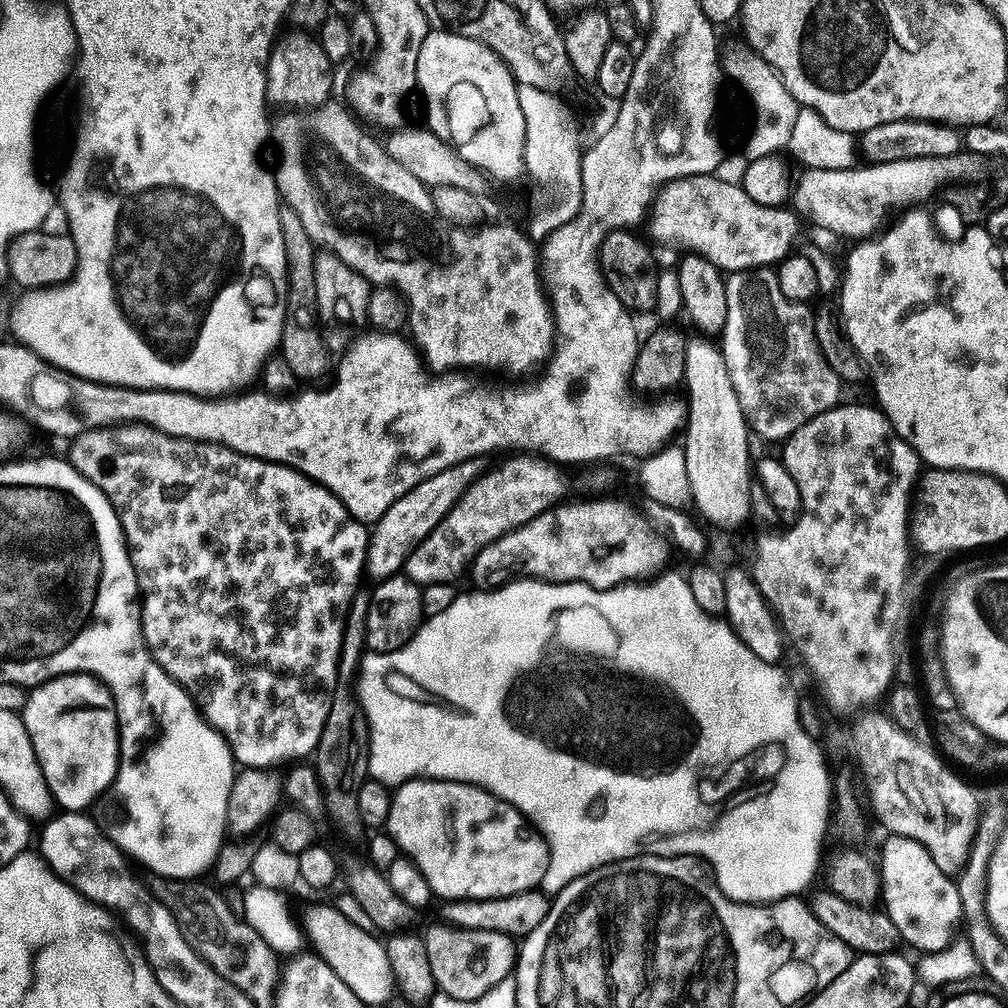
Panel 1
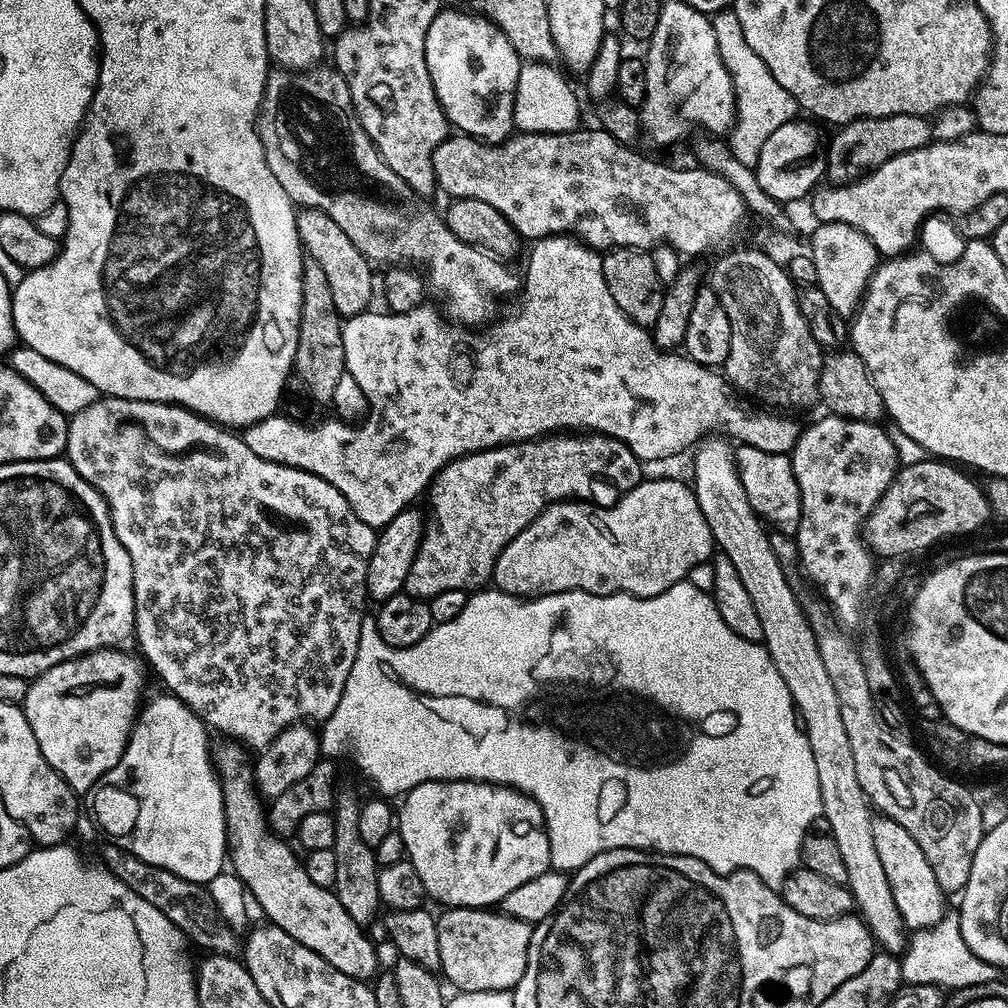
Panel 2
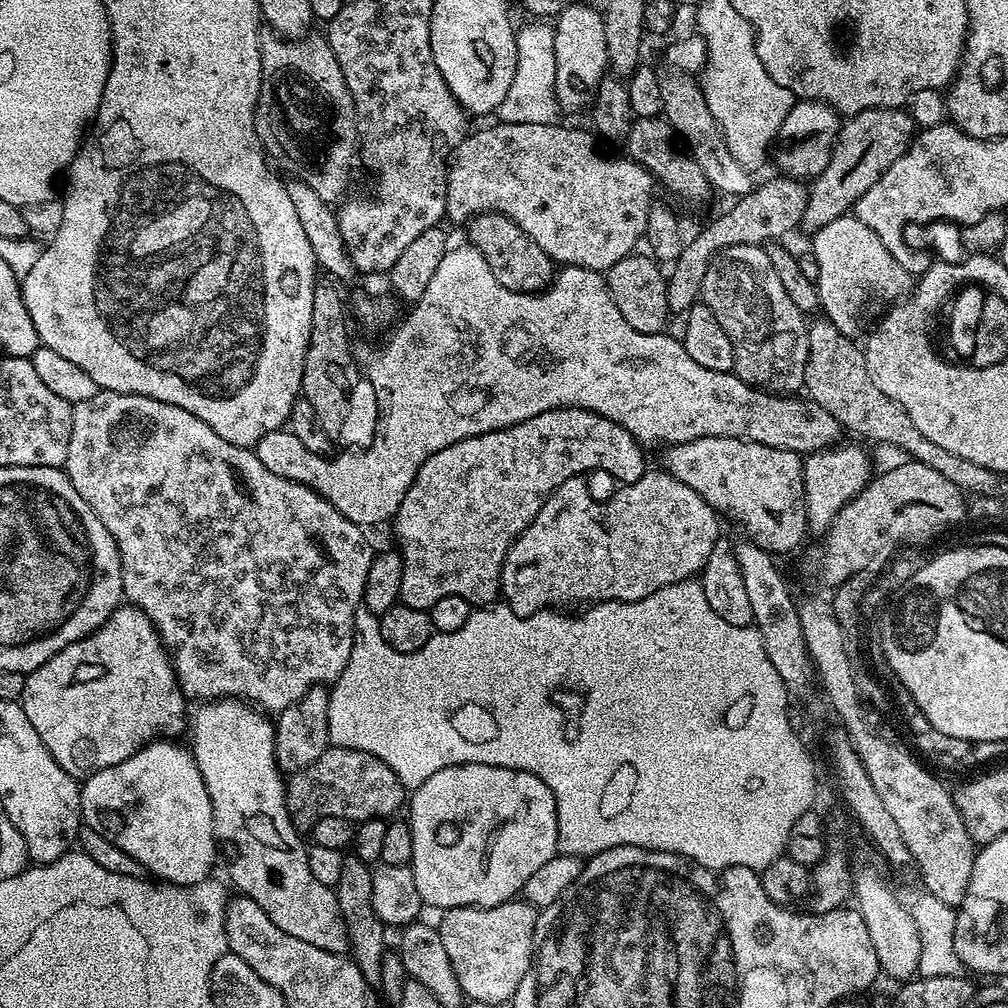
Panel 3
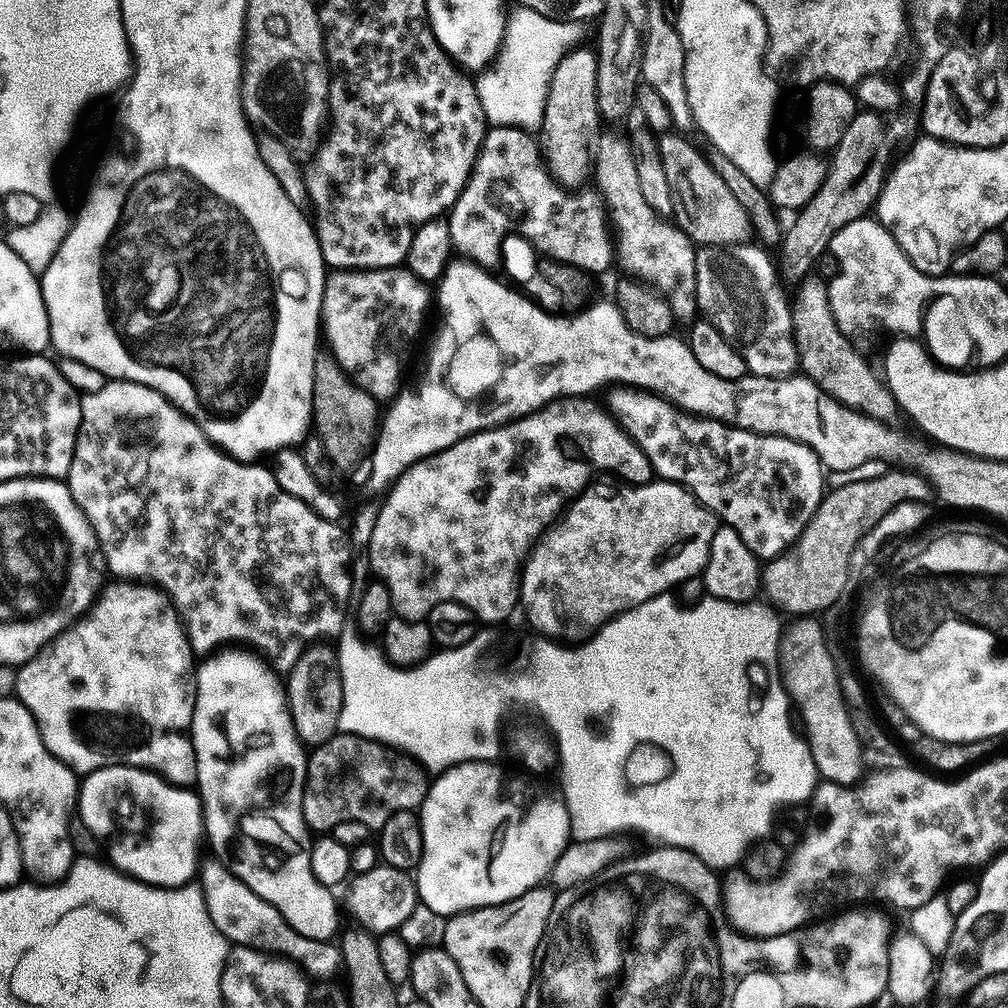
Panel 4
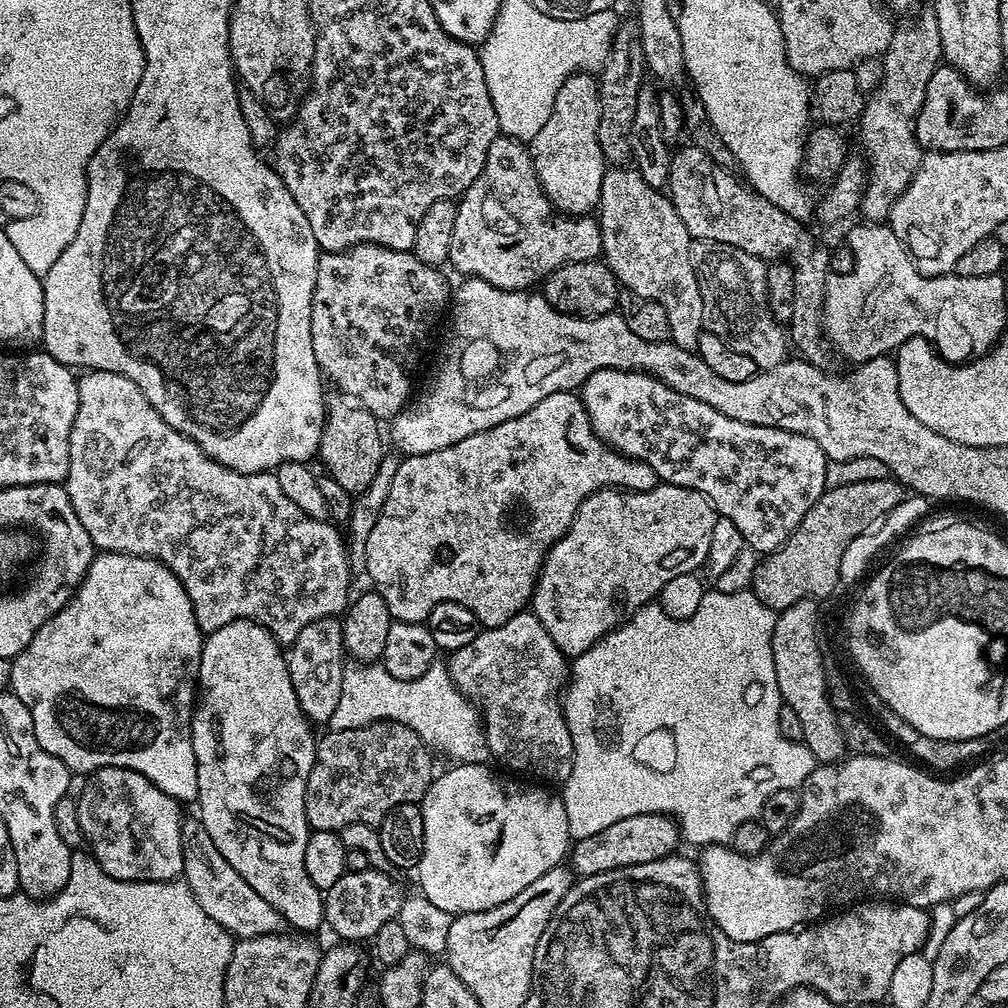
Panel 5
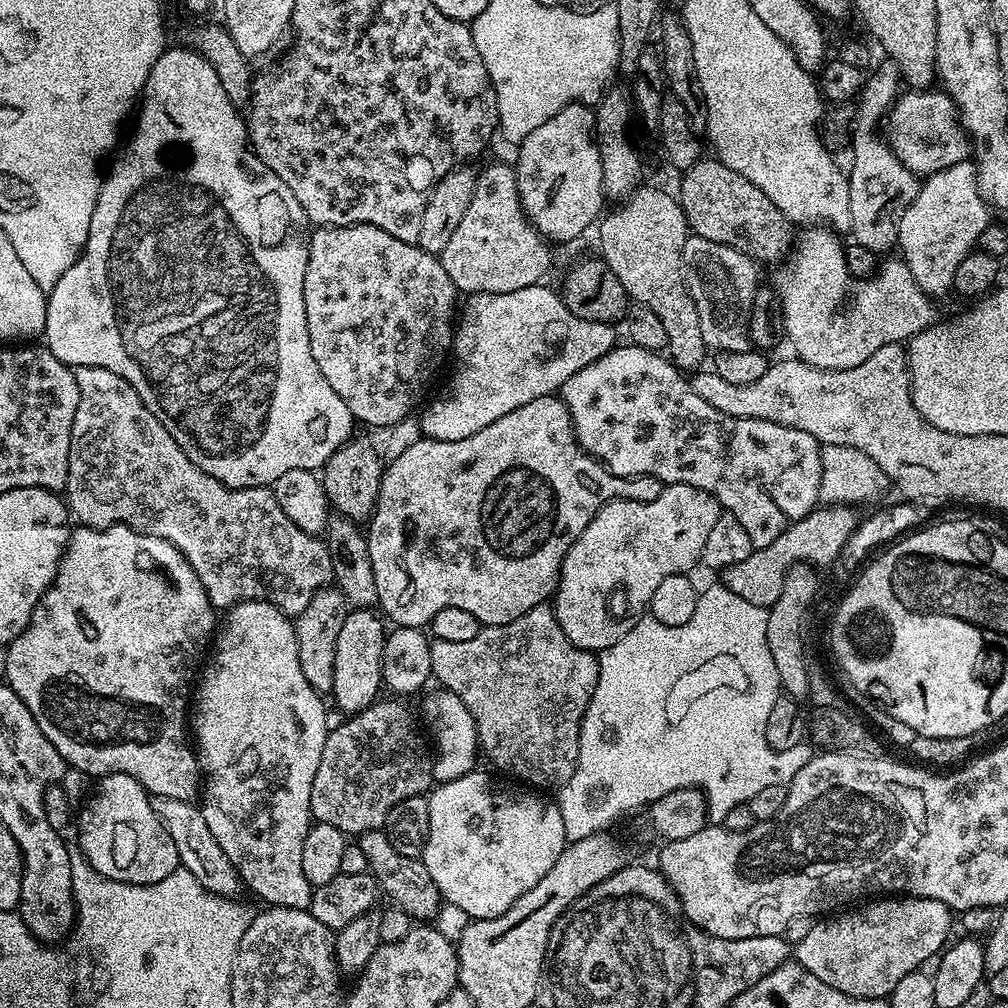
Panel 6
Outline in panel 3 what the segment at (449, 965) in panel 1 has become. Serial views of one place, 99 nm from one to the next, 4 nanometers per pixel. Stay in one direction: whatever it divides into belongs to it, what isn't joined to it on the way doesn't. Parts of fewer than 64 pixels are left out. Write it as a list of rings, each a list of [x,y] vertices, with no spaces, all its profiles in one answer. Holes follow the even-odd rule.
[[[523,898],[507,900],[505,904],[489,908],[450,908],[438,921],[442,946],[446,946],[446,955],[450,958],[450,966],[454,966],[454,974],[458,974],[458,986],[462,986],[465,997],[469,1001],[477,1000],[480,1004],[507,1005],[522,978],[526,978],[526,970],[532,964],[532,939],[536,929],[538,912]]]

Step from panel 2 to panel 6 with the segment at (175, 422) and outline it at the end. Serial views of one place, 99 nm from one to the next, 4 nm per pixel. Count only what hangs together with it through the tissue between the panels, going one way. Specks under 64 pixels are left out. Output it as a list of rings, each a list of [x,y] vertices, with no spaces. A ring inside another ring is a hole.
[[[79,366],[75,369],[75,373],[78,382],[78,410],[74,414],[74,426],[70,434],[66,503],[69,513],[74,517],[77,525],[101,529],[115,524],[125,524],[136,532],[145,532],[148,536],[157,536],[170,542],[183,554],[186,562],[190,562],[190,566],[198,574],[198,582],[202,582],[213,608],[217,610],[227,610],[235,604],[241,604],[247,600],[265,600],[278,610],[282,610],[285,616],[295,618],[300,615],[302,610],[306,610],[306,606],[310,606],[310,598],[314,598],[314,594],[319,588],[333,583],[332,563],[327,543],[319,535],[306,530],[298,530],[298,526],[294,526],[294,522],[290,522],[290,518],[286,518],[282,506],[278,506],[278,498],[271,487],[228,488],[222,482],[218,482],[218,478],[210,478],[210,474],[206,474],[206,470],[198,470],[198,466],[194,466],[194,462],[190,462],[190,458],[186,458],[186,454],[182,454],[182,446],[178,446],[178,442],[174,442],[174,438],[170,438],[170,430],[166,430],[166,426],[162,426],[162,422],[158,422],[158,418],[154,418],[154,414],[150,414],[150,410],[146,410],[142,398],[138,398],[138,390],[134,390],[134,386],[130,386],[130,382],[126,382],[126,378],[118,378],[118,374],[98,366]]]

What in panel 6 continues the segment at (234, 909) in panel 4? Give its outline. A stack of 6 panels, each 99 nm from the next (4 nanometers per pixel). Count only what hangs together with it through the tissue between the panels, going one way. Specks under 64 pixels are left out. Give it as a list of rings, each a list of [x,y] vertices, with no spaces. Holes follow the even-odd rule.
[[[152,796],[151,802],[154,814],[158,814],[162,826],[166,826],[166,834],[170,834],[170,838],[174,838],[180,867],[190,870],[190,874],[194,874],[194,878],[198,878],[198,882],[207,892],[229,898],[239,897],[241,895],[239,892],[242,892],[240,874],[230,862],[230,858],[226,858],[226,854],[222,854],[222,846],[218,846],[214,834],[210,834],[210,826],[206,826],[203,811],[197,805],[195,808],[192,800]]]

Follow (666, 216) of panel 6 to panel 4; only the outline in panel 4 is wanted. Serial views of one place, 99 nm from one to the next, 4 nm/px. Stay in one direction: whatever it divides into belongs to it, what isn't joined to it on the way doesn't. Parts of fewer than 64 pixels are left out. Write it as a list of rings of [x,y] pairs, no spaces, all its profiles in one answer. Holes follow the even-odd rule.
[[[601,131],[594,145],[594,180],[597,180],[599,191],[602,193],[606,207],[610,213],[610,224],[614,229],[614,256],[625,268],[629,277],[643,280],[651,288],[656,289],[666,298],[673,317],[677,321],[691,321],[697,315],[696,307],[696,248],[686,233],[677,228],[675,223],[661,222],[652,207],[642,196],[638,186],[638,166],[636,155],[632,153],[632,141],[620,132]]]

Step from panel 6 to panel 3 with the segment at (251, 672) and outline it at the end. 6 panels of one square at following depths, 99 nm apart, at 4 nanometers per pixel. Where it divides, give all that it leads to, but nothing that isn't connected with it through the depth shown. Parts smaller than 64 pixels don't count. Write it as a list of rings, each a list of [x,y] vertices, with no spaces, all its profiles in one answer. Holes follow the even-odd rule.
[[[235,698],[204,702],[197,708],[200,709],[196,717],[190,720],[192,757],[202,774],[202,782],[206,782],[206,794],[210,794],[216,843],[223,859],[224,856],[228,859],[228,876],[236,883],[235,891],[258,902],[270,922],[286,930],[286,934],[294,934],[294,938],[313,943],[320,950],[347,953],[348,935],[338,910],[336,893],[314,878],[305,837],[292,825],[288,813],[286,776],[276,761],[276,729],[273,721],[261,709]]]

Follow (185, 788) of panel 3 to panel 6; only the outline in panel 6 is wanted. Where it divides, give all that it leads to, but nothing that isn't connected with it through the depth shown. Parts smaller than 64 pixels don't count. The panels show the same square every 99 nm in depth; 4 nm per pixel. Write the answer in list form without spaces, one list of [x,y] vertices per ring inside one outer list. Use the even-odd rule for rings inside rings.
[[[117,772],[99,777],[97,784],[100,785],[97,786],[96,793],[94,788],[83,805],[85,808],[81,812],[79,809],[78,812],[78,824],[80,820],[78,846],[84,851],[88,864],[94,866],[98,874],[127,884],[153,884],[162,882],[162,878],[174,874],[174,870],[180,867],[178,850],[174,846],[174,838],[166,834],[166,826],[162,826],[158,814],[154,814],[150,793],[134,778]]]

